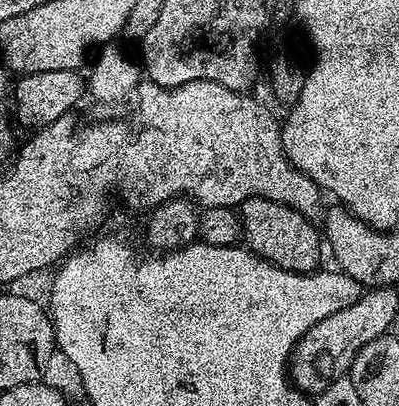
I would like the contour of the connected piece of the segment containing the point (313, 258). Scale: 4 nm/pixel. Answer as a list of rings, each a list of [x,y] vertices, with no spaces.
[[[248,197],[239,207],[241,237],[244,244],[257,257],[269,261],[283,271],[312,273],[318,268],[323,253],[323,237],[313,226],[314,222],[299,211],[283,203],[275,203],[262,197]]]

